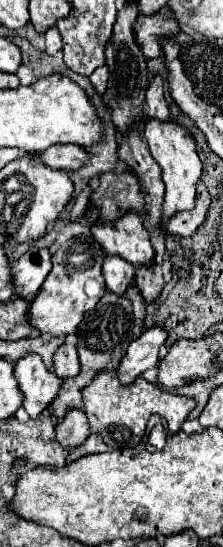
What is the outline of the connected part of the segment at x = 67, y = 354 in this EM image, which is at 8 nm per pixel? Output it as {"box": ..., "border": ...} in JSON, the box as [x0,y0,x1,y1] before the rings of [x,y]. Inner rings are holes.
{"box":[55,344,79,380],"border":[[[63,344],[57,352],[55,352],[55,374],[65,380],[65,378],[73,378],[79,374],[79,358],[77,358],[77,348],[71,344]]]}

